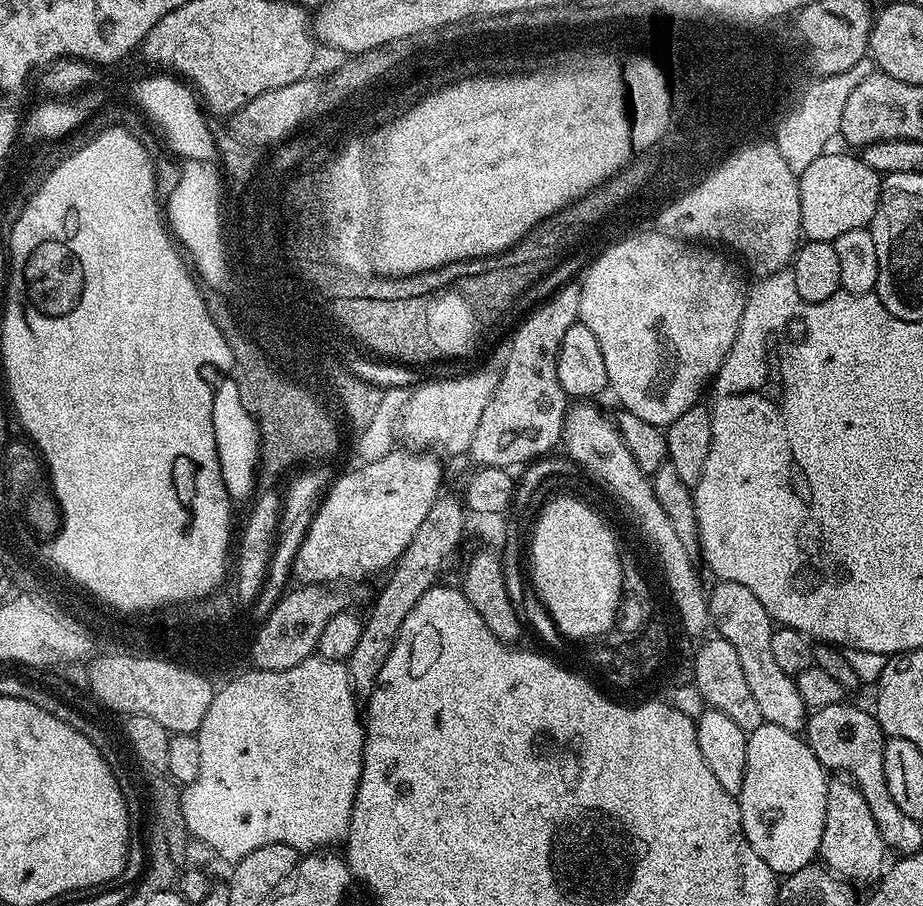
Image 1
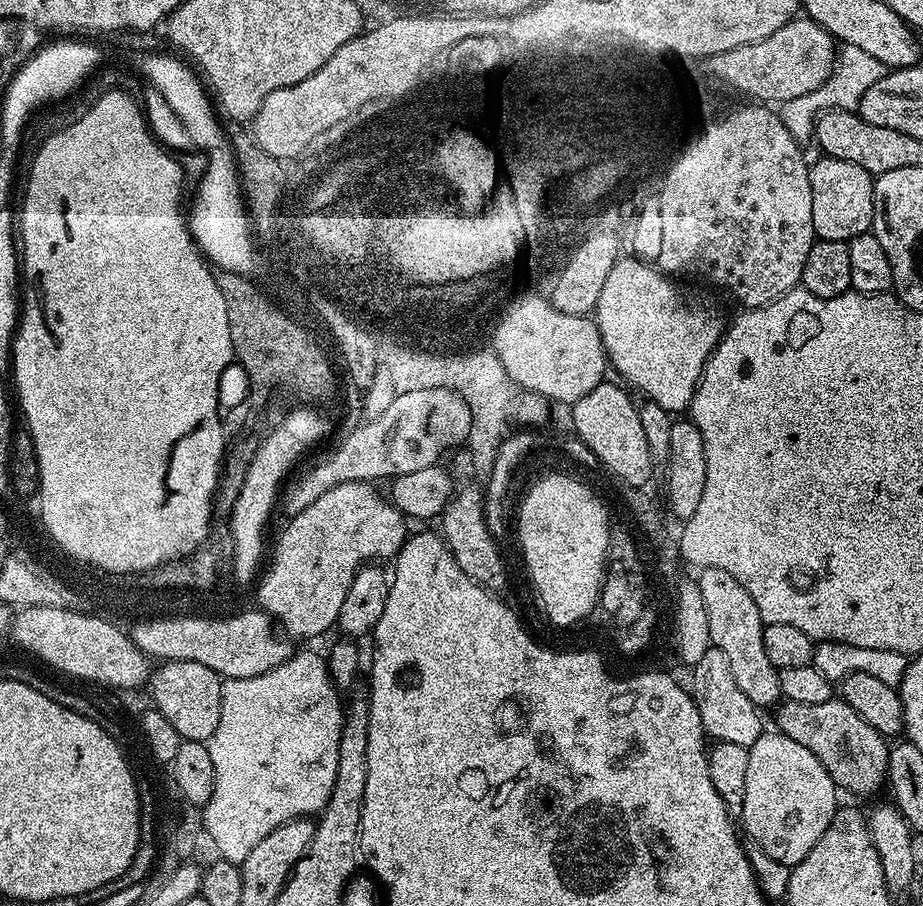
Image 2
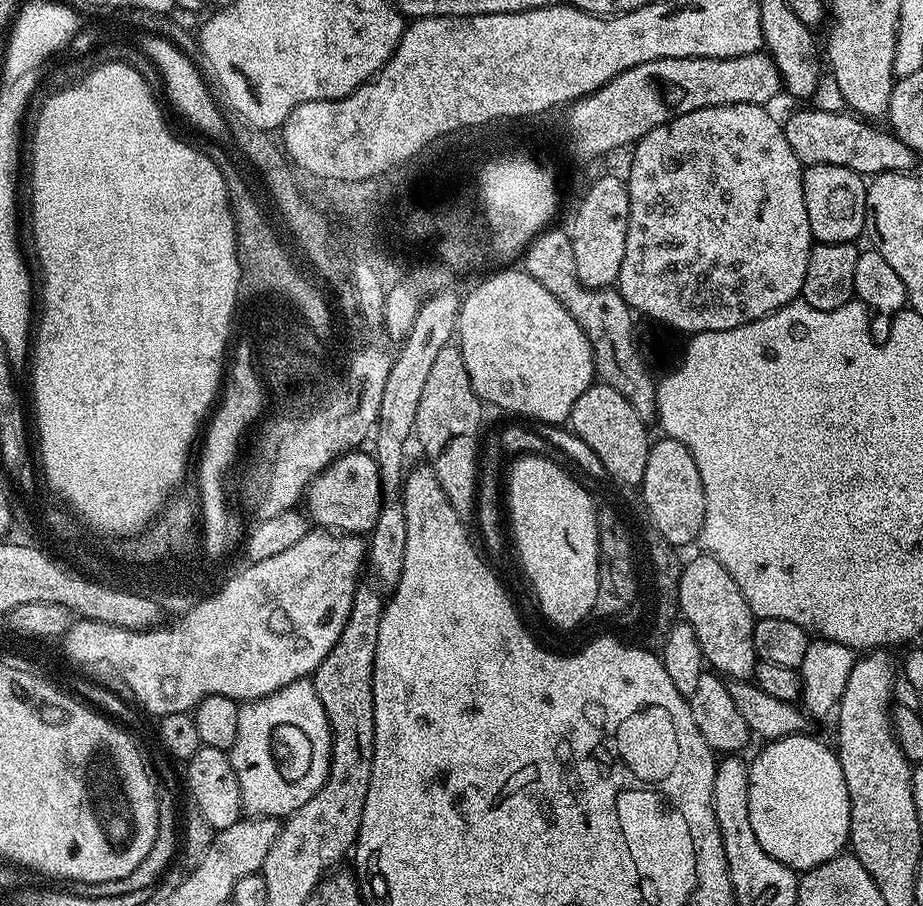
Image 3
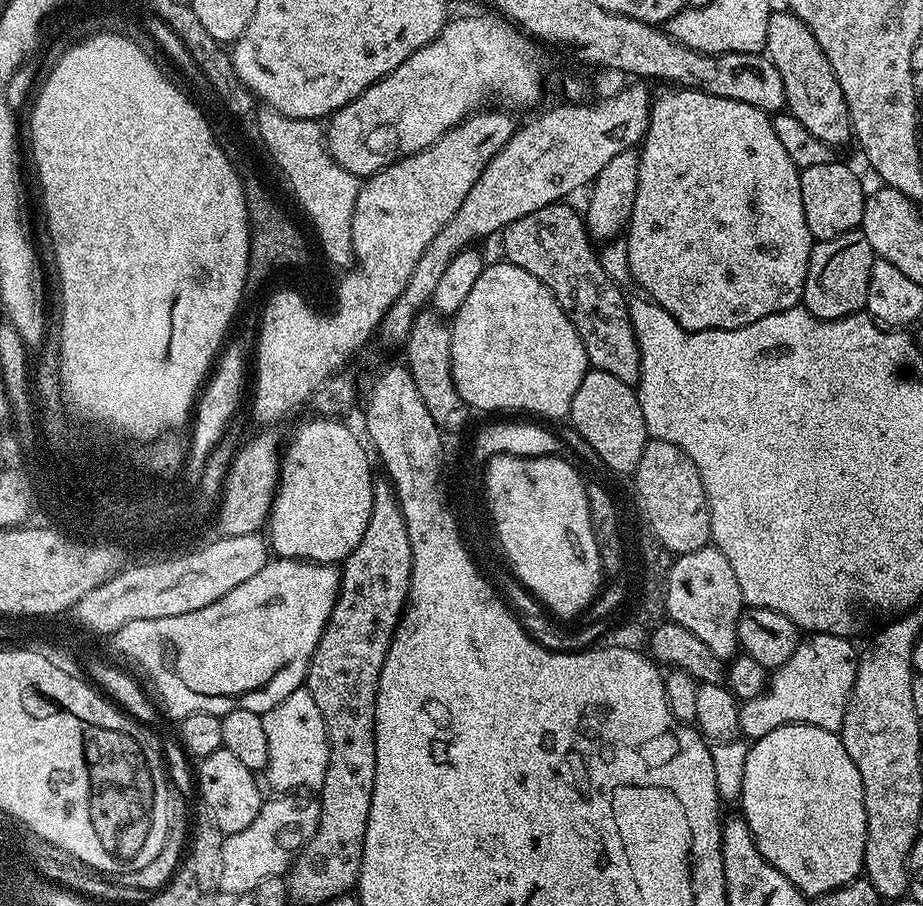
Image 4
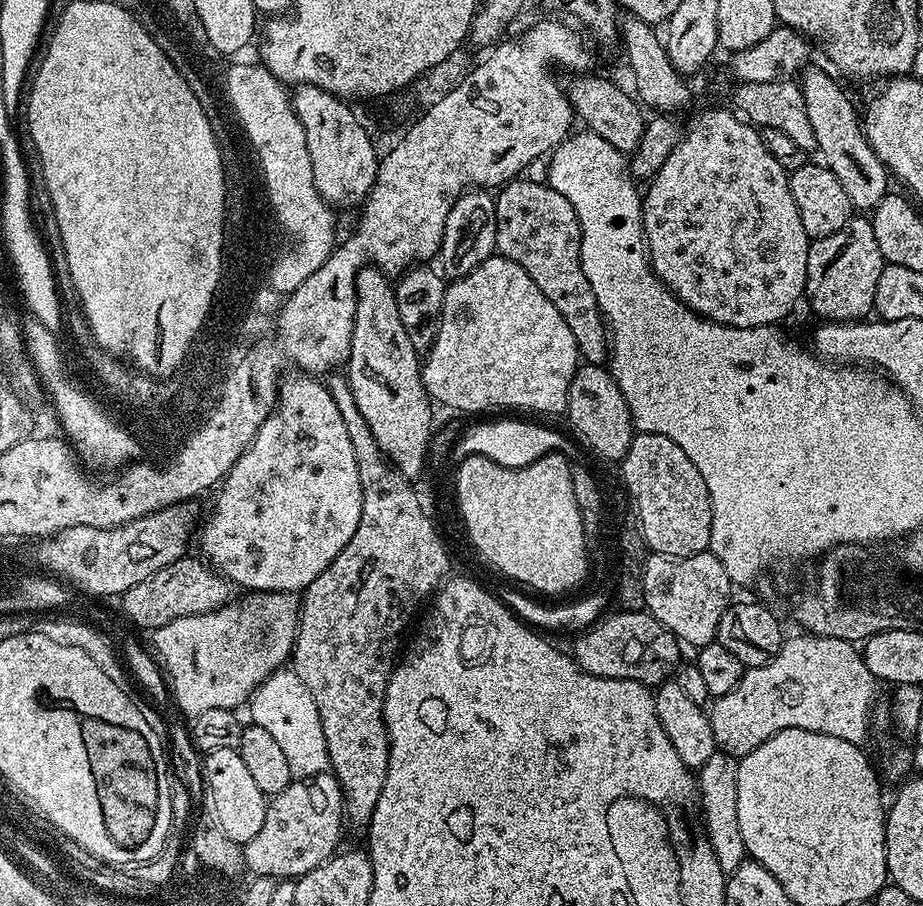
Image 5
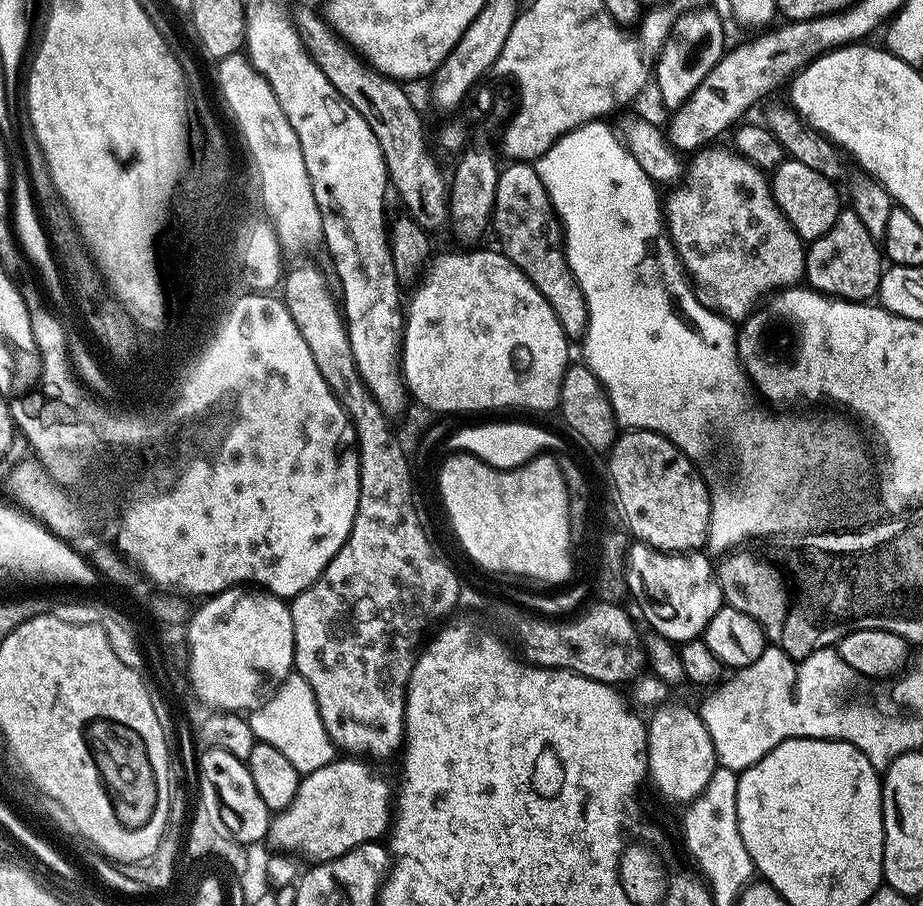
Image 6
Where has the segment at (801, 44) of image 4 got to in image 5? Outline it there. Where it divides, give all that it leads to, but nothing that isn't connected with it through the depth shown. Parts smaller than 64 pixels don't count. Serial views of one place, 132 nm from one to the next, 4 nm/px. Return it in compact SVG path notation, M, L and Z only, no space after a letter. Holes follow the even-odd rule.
M812 67L803 69L798 83L806 98L806 114L810 117L810 127L814 130L819 159L825 168L831 170L834 178L842 182L842 190L846 190L853 209L874 209L884 196L889 195L890 173L878 154L874 154L864 133L861 115L852 106L847 94L840 89L839 82L835 80L837 77L831 71L823 72L820 68Z

